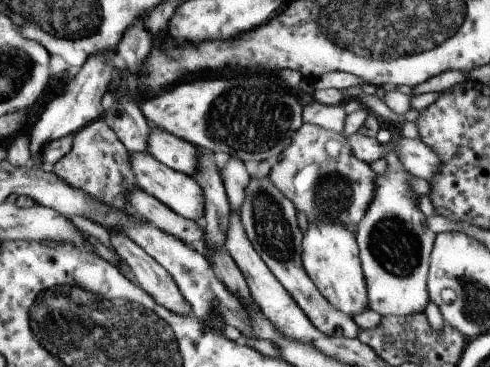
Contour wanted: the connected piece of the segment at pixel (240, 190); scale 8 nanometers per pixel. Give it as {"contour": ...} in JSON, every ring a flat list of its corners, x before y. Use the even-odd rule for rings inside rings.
{"contour":[[230,157,221,168,223,181,228,193,231,210,236,210,241,215,242,204,246,200,246,190,250,186,251,177,246,170,246,164,240,158]]}

